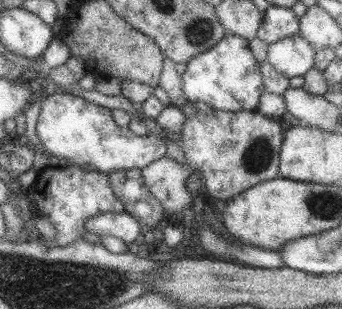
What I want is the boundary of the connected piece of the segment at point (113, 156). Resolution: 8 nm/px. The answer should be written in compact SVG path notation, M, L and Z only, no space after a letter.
M49 90L42 99L35 131L48 156L55 163L65 163L104 174L116 169L140 169L164 156L166 141L157 135L134 135L127 126L118 126L110 110L80 96Z

